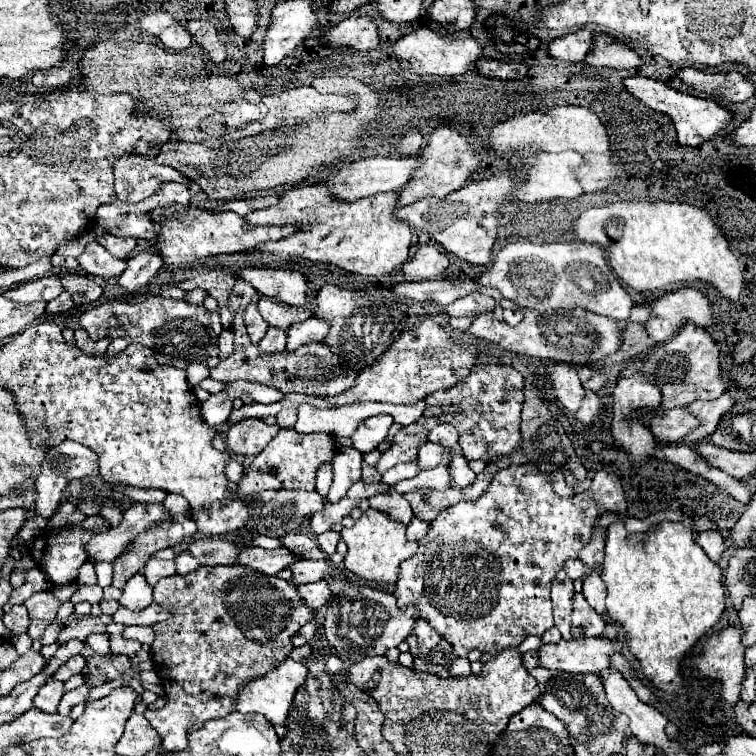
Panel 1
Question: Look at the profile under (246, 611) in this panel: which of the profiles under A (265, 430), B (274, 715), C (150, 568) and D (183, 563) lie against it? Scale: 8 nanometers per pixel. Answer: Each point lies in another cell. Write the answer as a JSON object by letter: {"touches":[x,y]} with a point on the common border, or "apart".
{"A":"apart","B":{"touches":[255,679]},"C":{"touches":[164,577]},"D":{"touches":[187,573]}}

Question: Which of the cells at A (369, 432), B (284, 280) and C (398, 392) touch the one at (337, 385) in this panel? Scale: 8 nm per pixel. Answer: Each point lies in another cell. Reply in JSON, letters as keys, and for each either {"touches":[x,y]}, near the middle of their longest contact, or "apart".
{"A":"apart","B":{"touches":[243,279]},"C":{"touches":[344,390]}}

